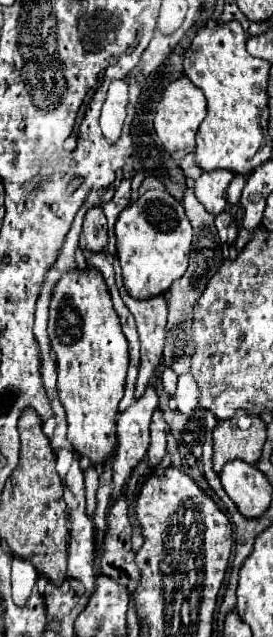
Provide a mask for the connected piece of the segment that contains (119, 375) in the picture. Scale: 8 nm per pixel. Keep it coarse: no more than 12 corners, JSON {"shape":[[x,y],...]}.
{"shape":[[97,270],[57,282],[47,332],[67,438],[117,448],[129,352]]}

